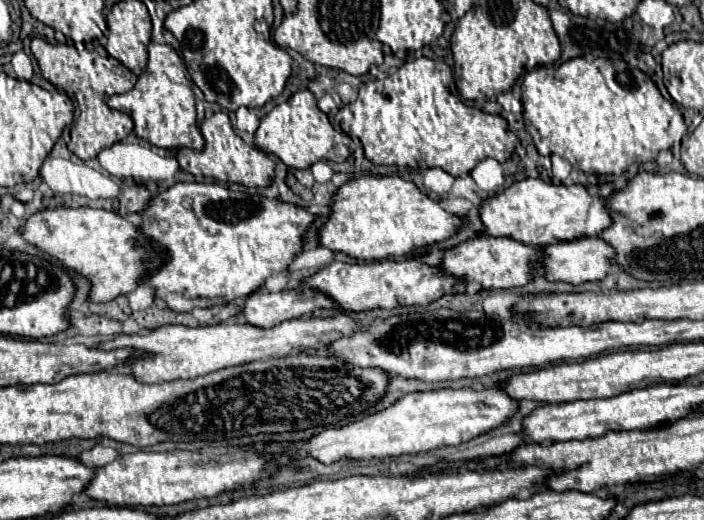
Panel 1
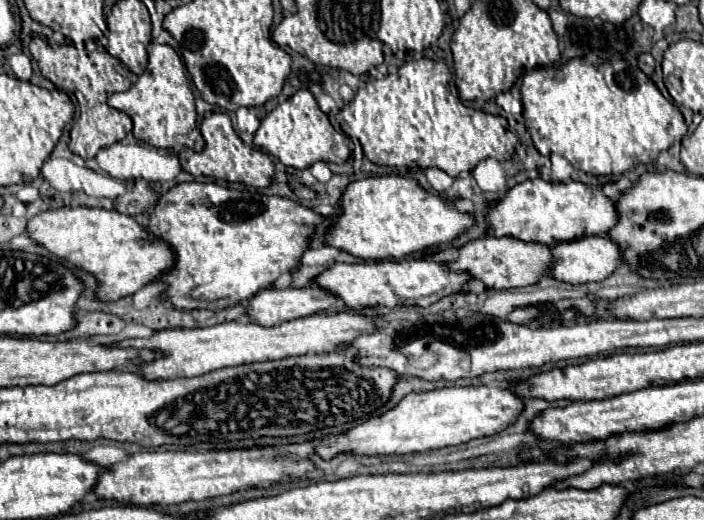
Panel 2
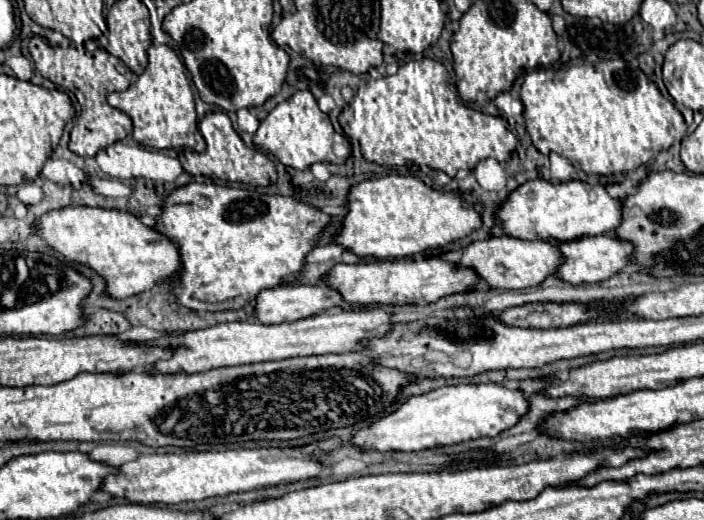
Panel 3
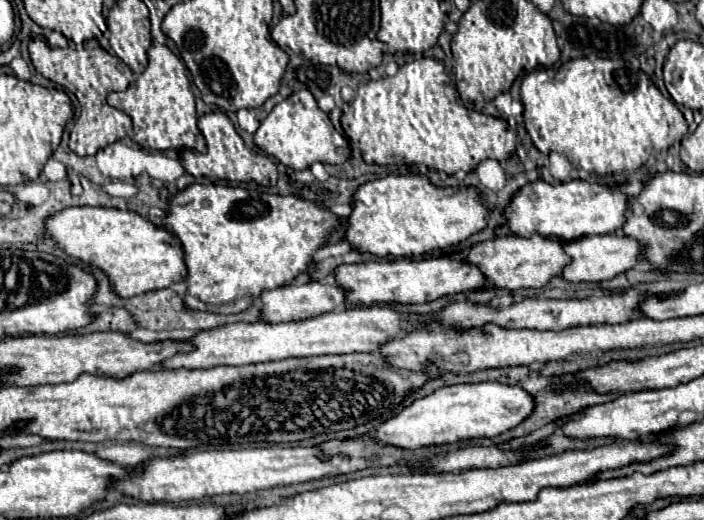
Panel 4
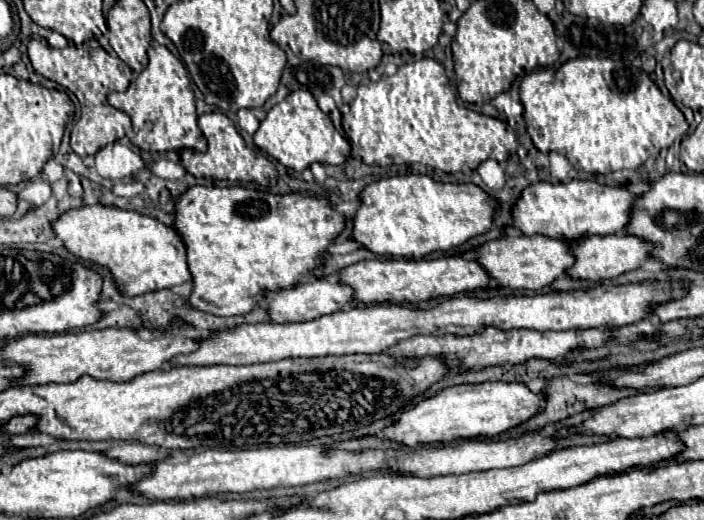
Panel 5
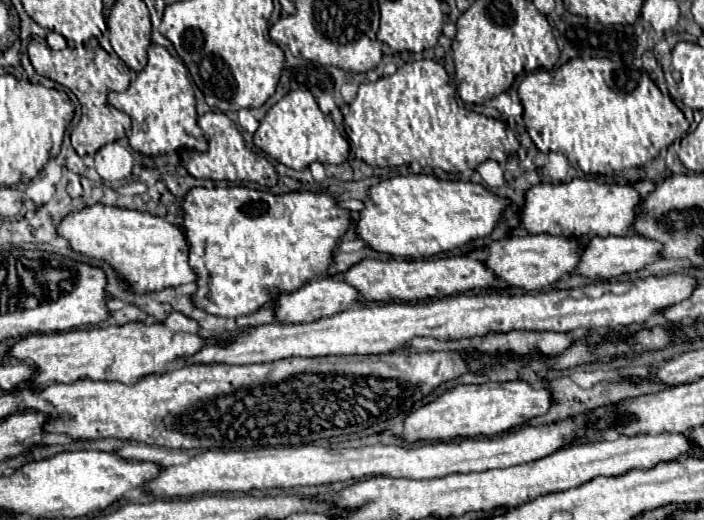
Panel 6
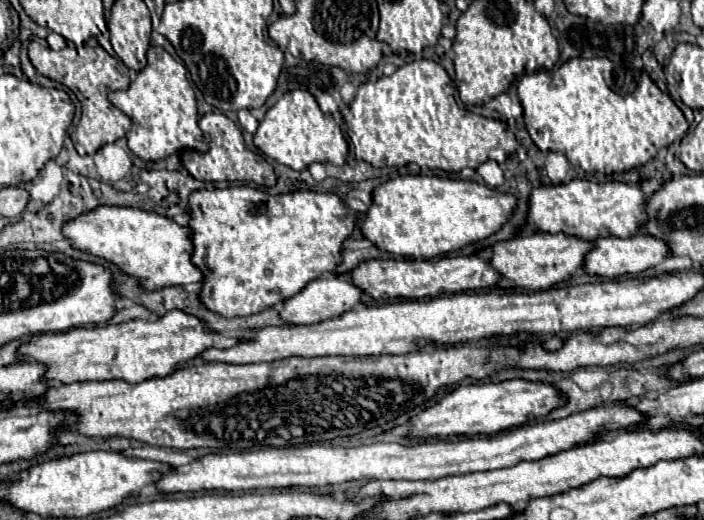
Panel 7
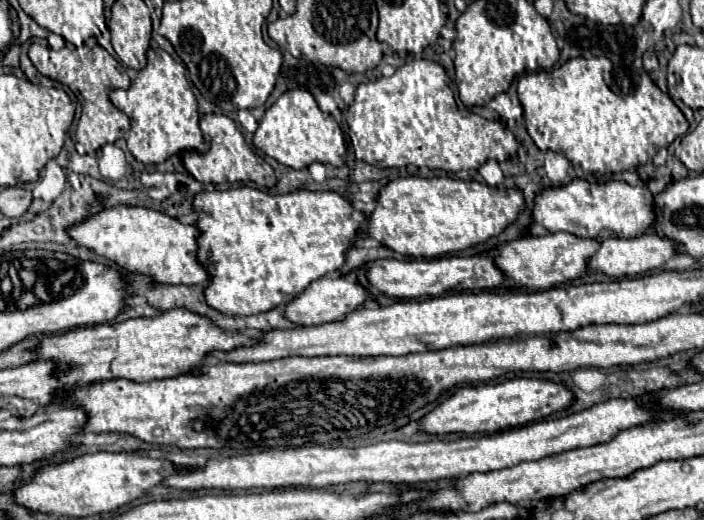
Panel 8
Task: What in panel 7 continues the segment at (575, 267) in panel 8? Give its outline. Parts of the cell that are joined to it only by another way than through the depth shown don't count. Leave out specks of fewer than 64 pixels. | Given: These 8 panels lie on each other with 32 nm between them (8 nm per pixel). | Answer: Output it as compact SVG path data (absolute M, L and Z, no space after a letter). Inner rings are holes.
M532 234L532 236L516 236L512 240L496 242L492 246L492 268L502 276L512 280L516 286L526 290L548 290L554 284L570 278L584 260L584 254L592 248L590 242L564 236L564 234Z

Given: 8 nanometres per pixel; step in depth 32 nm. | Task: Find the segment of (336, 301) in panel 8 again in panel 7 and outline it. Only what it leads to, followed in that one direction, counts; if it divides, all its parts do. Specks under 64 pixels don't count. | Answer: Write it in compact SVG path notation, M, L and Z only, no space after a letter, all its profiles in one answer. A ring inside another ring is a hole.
M322 276L322 278L312 280L298 294L282 300L280 318L284 320L284 324L314 324L314 322L338 316L342 312L348 312L348 310L352 310L360 302L362 302L360 288L356 288L354 284L346 282L344 278L340 280L340 278L334 278L334 276Z

